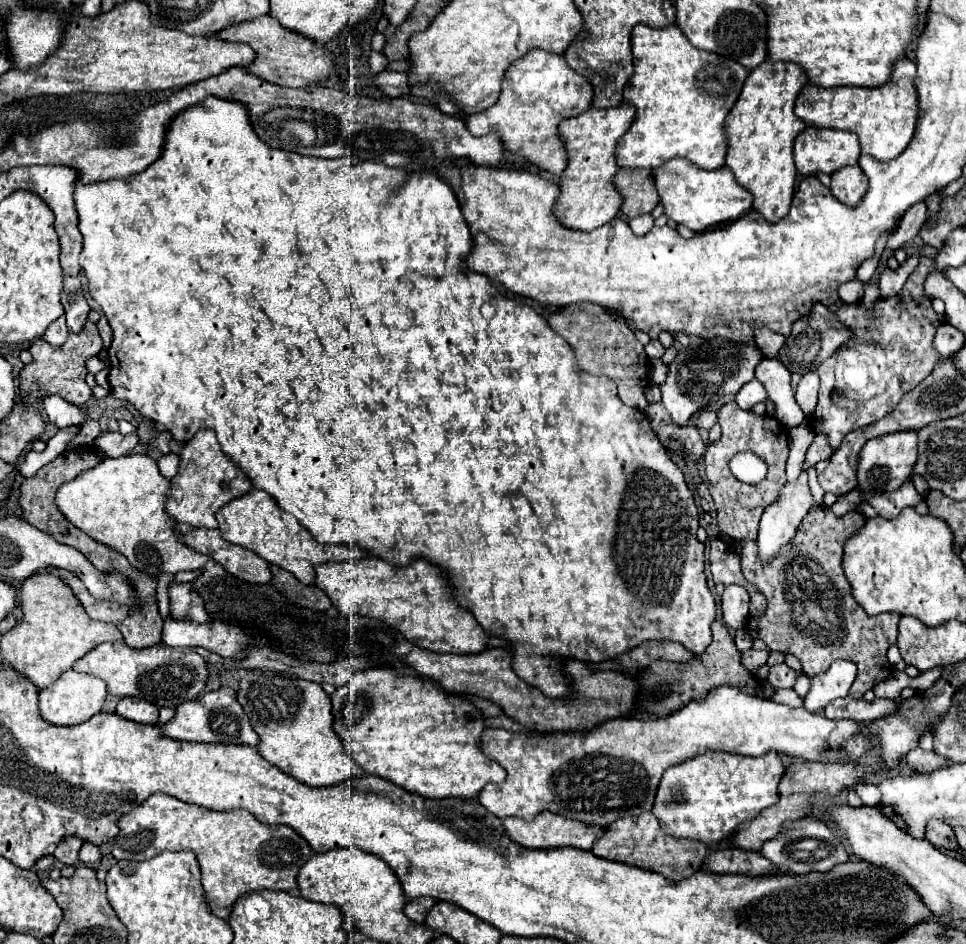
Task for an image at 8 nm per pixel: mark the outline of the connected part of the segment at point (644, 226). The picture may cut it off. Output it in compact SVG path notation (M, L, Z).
M644 214L644 216L638 216L638 218L632 218L630 222L630 228L636 236L644 236L652 226L654 226L654 218L650 214Z

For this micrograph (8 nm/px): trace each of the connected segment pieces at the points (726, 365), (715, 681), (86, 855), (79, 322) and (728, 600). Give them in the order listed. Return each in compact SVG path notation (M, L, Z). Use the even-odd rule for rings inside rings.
M708 338L698 350L688 350L688 352L678 352L674 362L668 368L668 378L660 386L662 390L662 404L670 412L672 420L678 426L684 426L690 416L702 408L706 408L710 402L736 394L742 384L754 378L754 368L760 364L762 352L752 344L736 344L724 338Z
M722 622L712 624L712 644L706 648L706 652L692 662L676 664L676 662L652 662L642 676L638 676L640 682L640 694L638 694L638 718L662 718L668 716L680 708L684 708L690 700L704 700L706 694L712 688L718 686L732 686L746 694L754 694L758 688L758 680L740 664L740 652L734 646L734 640L728 632L728 628Z
M84 842L84 846L82 846L82 850L80 850L78 856L80 856L80 862L82 864L96 864L102 858L98 846L96 844L90 844L90 842Z
M74 276L64 278L64 290L62 290L62 306L66 316L66 326L70 332L80 332L84 328L84 322L88 318L90 306L82 294L82 284Z
M726 586L722 594L722 612L724 612L724 622L730 628L744 628L748 622L748 602L750 596L742 586Z

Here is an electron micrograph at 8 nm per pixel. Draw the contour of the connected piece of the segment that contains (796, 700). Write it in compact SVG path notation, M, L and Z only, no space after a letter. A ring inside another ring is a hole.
M778 689L775 694L771 697L771 700L780 704L786 704L791 708L802 707L804 704L803 698L793 689Z

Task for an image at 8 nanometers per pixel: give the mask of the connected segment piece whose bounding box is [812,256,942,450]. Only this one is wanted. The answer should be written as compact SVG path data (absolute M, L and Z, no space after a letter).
M920 256L920 264L910 274L904 288L896 296L878 298L872 310L866 308L862 302L856 302L856 304L848 304L848 306L844 304L836 312L838 320L850 328L852 338L844 346L840 346L832 354L832 358L828 358L820 364L820 368L818 368L820 396L818 396L818 406L812 414L814 432L828 434L830 446L834 450L840 448L840 442L848 432L860 430L860 428L884 418L900 402L900 398L906 392L910 392L912 388L916 388L932 372L936 362L940 362L940 354L934 350L932 342L934 342L936 328L942 324L942 316L938 316L934 312L930 300L924 296L924 280L928 276L930 266L932 266L932 260L926 256Z

